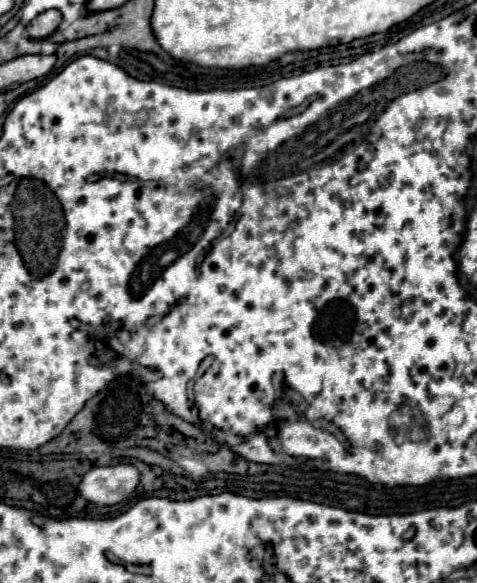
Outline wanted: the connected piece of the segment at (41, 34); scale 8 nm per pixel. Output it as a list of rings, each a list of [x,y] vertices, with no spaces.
[[[46,10],[46,12],[38,14],[34,20],[28,22],[26,32],[34,40],[44,40],[58,28],[60,20],[62,20],[62,12],[60,10]]]

